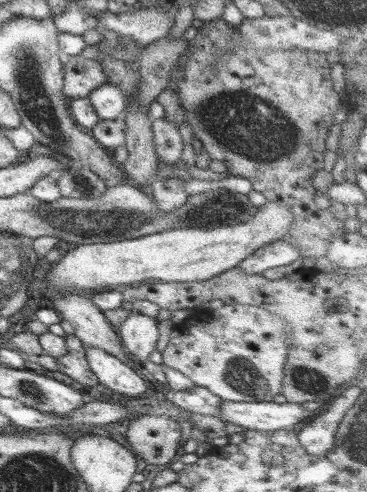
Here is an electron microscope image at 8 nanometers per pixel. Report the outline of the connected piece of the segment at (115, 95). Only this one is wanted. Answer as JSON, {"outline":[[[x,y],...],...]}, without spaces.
{"outline":[[[101,84],[101,87],[91,90],[86,98],[99,120],[118,119],[125,111],[126,98],[123,92],[111,84]]]}

